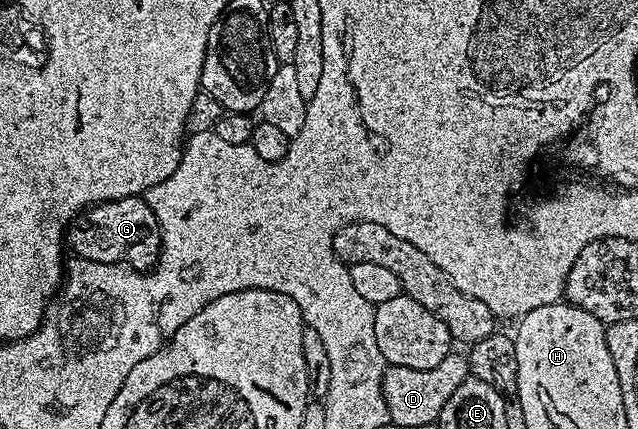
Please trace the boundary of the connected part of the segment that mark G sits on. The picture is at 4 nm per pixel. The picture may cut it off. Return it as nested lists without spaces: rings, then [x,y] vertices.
[[[144,195],[128,196],[118,200],[109,200],[105,204],[95,204],[86,208],[73,219],[67,229],[67,244],[74,257],[91,262],[122,263],[126,268],[149,270],[156,265],[161,255],[161,227]]]

